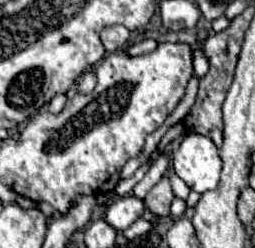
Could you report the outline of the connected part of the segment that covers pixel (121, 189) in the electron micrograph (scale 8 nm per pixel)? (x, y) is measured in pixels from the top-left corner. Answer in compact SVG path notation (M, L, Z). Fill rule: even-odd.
M148 161L146 165L142 165L130 179L122 179L118 185L116 185L116 189L114 189L114 193L118 195L118 197L124 197L124 195L128 195L130 191L132 191L132 187L146 175L146 171L150 169L150 165L152 165L152 161Z

